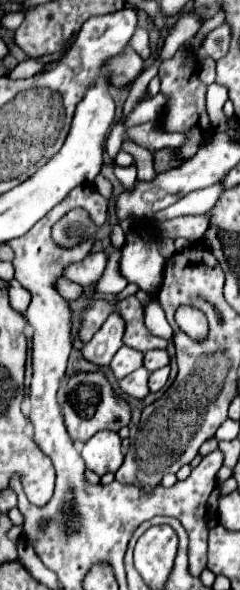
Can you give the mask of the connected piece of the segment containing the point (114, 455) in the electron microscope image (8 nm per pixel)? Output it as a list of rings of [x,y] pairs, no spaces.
[[[98,431],[94,437],[90,437],[82,451],[80,451],[86,469],[96,471],[98,475],[104,475],[108,471],[118,471],[122,465],[122,441],[116,431]]]

